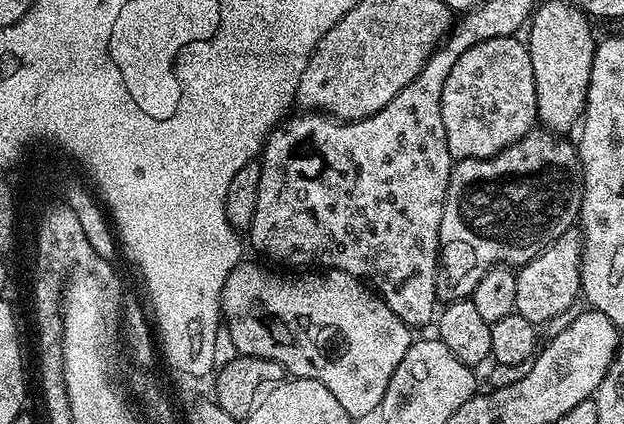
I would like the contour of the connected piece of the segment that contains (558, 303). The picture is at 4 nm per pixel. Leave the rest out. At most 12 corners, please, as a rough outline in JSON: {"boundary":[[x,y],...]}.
{"boundary":[[572,227],[516,273],[516,311],[535,327],[582,291]]}

